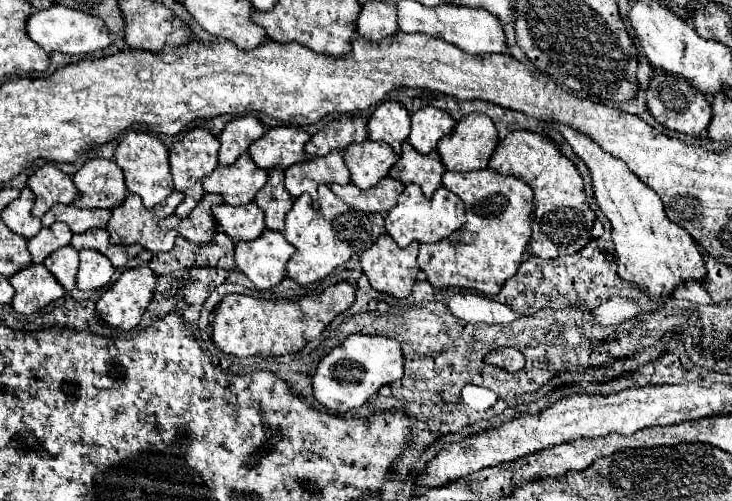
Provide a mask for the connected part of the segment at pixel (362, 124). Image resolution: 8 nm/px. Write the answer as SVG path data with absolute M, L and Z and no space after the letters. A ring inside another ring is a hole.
M339 116L311 136L305 150L315 156L327 156L331 150L343 152L349 144L365 142L367 138L367 120L363 116Z

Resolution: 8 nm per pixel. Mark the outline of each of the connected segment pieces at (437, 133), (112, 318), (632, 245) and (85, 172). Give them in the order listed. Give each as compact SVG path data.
M427 106L411 116L411 134L407 142L421 154L429 154L437 148L437 142L449 134L455 120L441 108Z
M147 268L125 270L119 280L97 300L97 314L109 326L131 330L139 324L155 292L157 274Z
M561 122L549 124L563 134L573 152L591 170L595 200L613 226L613 244L619 258L617 274L621 274L621 278L639 284L649 292L649 296L671 294L683 280L705 278L705 262L691 234L667 218L661 198L649 186L645 186L625 166L625 162L611 158L609 152L605 152L597 142L593 142L579 130L573 130L571 126Z
M105 158L87 160L73 176L79 190L79 208L115 208L127 198L123 170Z

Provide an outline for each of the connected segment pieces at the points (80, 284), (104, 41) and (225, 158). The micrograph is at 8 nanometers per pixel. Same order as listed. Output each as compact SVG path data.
M81 250L79 252L79 272L77 272L77 288L79 290L95 290L105 286L115 268L109 262L109 258L105 258L101 252L97 250Z
M53 4L47 10L31 14L27 18L25 28L27 28L29 38L33 42L37 42L45 52L63 52L69 56L81 56L81 54L91 54L91 52L103 50L111 44L109 32L105 30L105 22L101 22L101 18L95 18L81 10L65 8L61 4Z
M251 114L231 120L219 134L219 142L221 142L219 164L223 166L233 164L243 152L247 152L251 142L261 138L261 134L265 134L265 126L261 124L259 118Z

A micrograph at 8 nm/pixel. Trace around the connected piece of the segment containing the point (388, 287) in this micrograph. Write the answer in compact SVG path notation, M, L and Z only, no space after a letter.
M381 234L371 248L367 248L363 252L363 256L359 258L359 264L363 268L363 274L369 278L369 284L379 290L379 292L387 292L395 298L407 298L411 294L411 286L417 280L419 274L419 264L417 264L417 252L419 252L419 244L413 242L407 248L399 248L397 242L393 242L393 238L389 234Z

